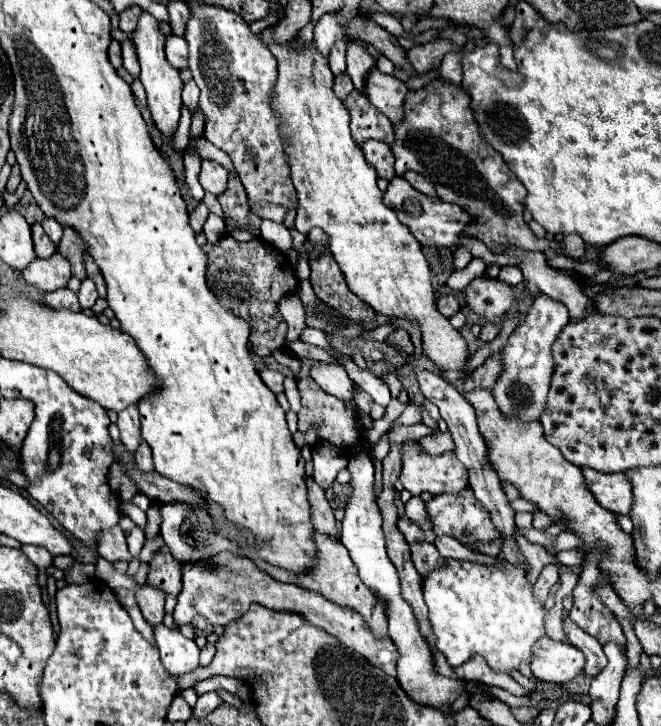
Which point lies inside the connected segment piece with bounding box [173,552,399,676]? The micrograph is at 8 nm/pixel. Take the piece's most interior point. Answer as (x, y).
(222, 588)

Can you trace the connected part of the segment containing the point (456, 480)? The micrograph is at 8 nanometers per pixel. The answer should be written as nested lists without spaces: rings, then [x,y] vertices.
[[[407,442],[403,446],[403,472],[399,476],[405,490],[413,494],[431,492],[461,492],[467,488],[467,468],[459,464],[455,452],[445,452],[443,456],[423,456],[417,442]]]

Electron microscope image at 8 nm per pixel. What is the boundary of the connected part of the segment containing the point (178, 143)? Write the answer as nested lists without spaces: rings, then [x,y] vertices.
[[[183,106],[183,110],[181,110],[181,122],[179,122],[179,128],[177,128],[175,136],[173,136],[173,150],[175,152],[183,152],[187,148],[187,144],[191,140],[189,128],[191,128],[191,112]]]

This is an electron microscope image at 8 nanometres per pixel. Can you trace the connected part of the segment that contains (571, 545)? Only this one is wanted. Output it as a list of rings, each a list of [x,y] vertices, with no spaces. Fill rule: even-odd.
[[[563,531],[555,538],[552,548],[549,550],[551,554],[557,554],[562,551],[581,547],[583,541],[576,534],[569,531]]]

